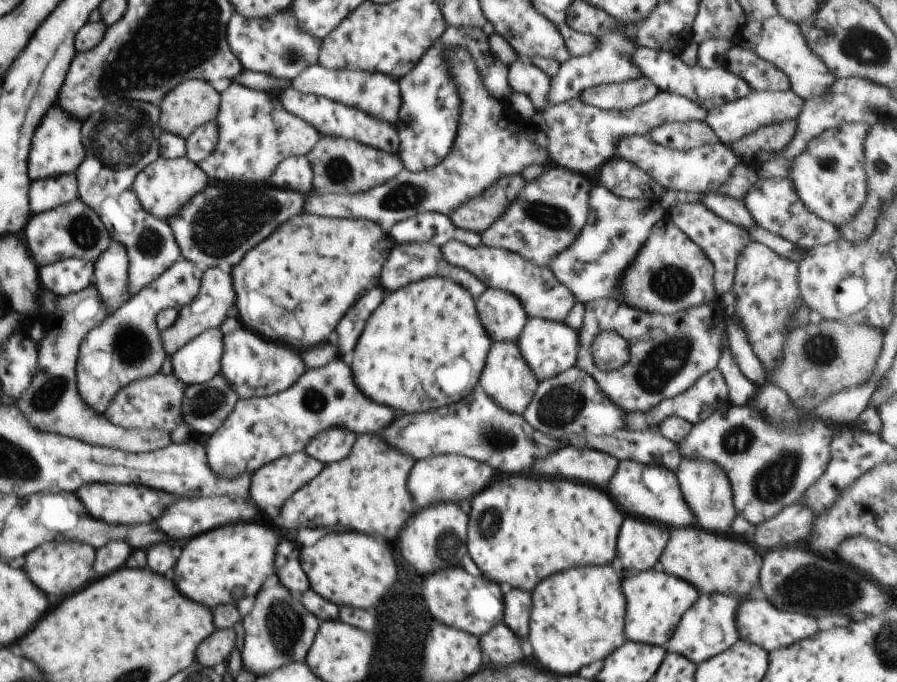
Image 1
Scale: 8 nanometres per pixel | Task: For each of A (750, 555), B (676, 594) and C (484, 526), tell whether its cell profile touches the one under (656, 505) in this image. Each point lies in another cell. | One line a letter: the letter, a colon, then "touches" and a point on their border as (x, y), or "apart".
A: touches (682, 528)
B: apart
C: touches (615, 503)

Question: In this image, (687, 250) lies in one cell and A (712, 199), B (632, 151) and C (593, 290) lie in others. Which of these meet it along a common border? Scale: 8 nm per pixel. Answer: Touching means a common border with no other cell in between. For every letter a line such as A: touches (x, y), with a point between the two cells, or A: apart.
A: apart
B: apart
C: touches (635, 260)

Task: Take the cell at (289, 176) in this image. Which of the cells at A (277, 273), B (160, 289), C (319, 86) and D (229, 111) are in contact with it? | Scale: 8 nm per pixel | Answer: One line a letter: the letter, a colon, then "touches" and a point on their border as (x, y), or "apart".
A: apart
B: apart
C: apart
D: touches (281, 161)

